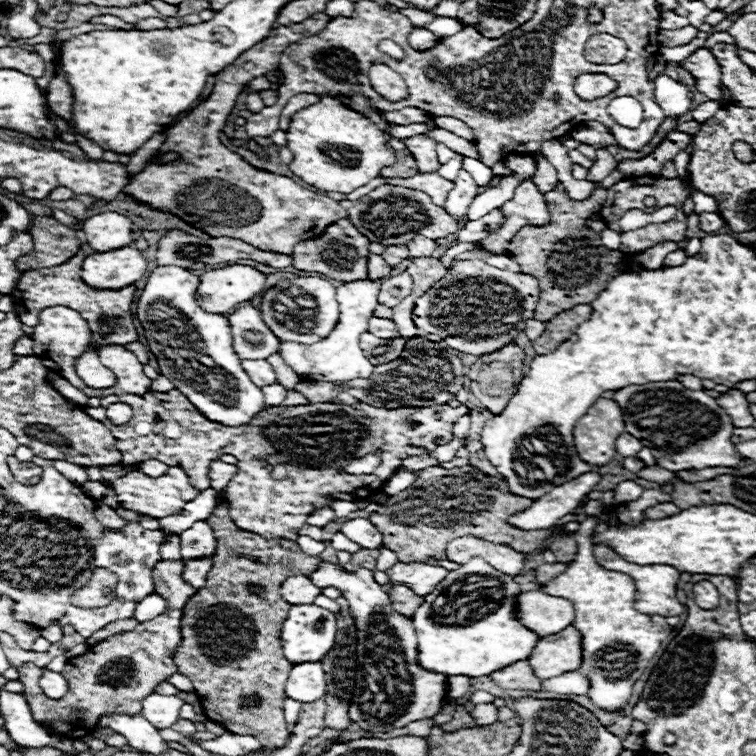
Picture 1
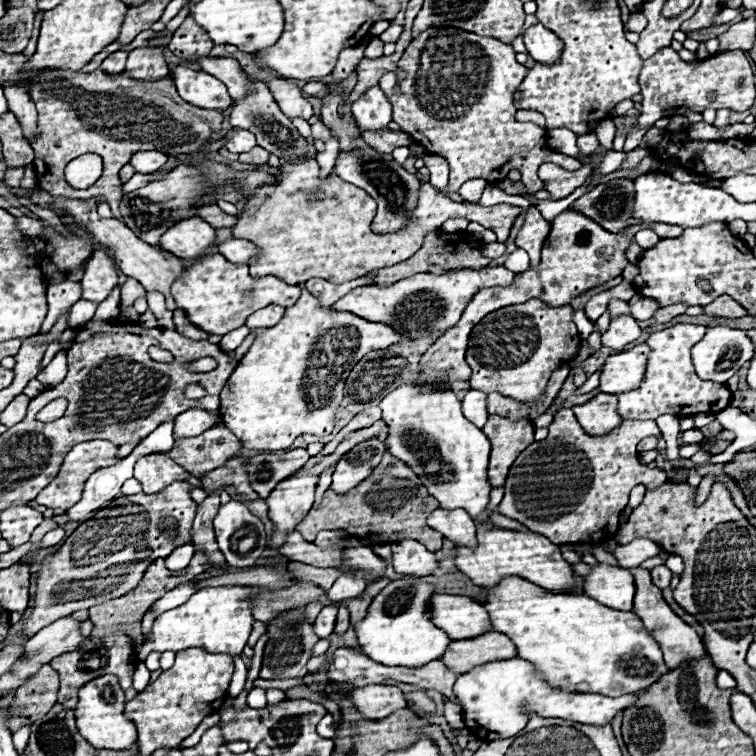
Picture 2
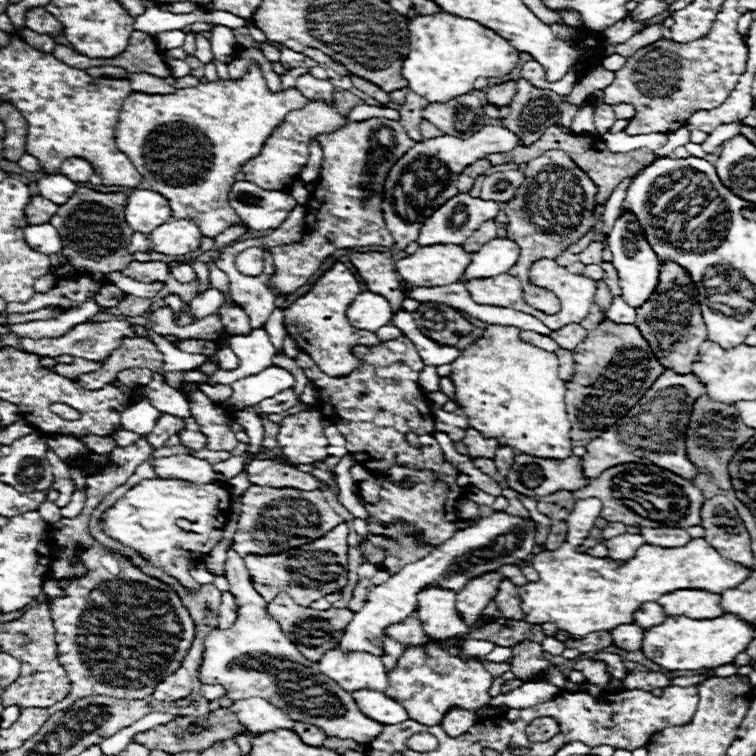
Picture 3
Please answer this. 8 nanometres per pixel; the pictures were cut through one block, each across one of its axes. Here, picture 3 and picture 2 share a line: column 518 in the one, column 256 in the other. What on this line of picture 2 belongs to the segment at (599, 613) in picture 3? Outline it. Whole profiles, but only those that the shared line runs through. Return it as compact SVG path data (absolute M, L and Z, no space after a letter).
M220 586L220 588L202 588L190 596L190 600L174 610L162 612L156 616L150 632L144 636L144 644L138 652L140 662L146 660L150 652L178 652L190 646L200 646L208 652L224 654L242 654L246 640L250 636L254 616L250 600L266 588L254 586Z

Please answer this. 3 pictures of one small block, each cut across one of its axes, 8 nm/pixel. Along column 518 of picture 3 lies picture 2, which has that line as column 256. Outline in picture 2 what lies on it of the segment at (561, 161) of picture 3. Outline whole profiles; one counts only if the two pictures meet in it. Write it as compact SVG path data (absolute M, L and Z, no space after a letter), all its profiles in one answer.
M312 158L300 164L282 166L276 182L258 186L258 192L246 198L232 234L234 238L250 240L260 250L260 254L250 262L252 278L274 274L288 284L304 284L310 278L324 278L332 284L342 284L360 278L366 272L410 258L422 246L424 236L430 230L440 228L448 218L464 216L492 230L498 236L498 242L506 242L514 220L522 214L522 208L514 204L458 204L440 194L430 182L420 182L416 210L398 232L374 234L370 230L374 214L376 202L364 194L364 190L344 182L336 174L328 174L328 178L322 180L320 166Z

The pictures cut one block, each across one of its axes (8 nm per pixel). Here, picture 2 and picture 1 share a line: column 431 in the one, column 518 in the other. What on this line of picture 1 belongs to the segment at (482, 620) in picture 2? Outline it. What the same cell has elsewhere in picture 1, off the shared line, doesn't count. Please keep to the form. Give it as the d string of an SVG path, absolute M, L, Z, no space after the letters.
M540 590L522 592L518 598L518 618L540 636L552 636L572 626L574 604L566 598L548 596Z

